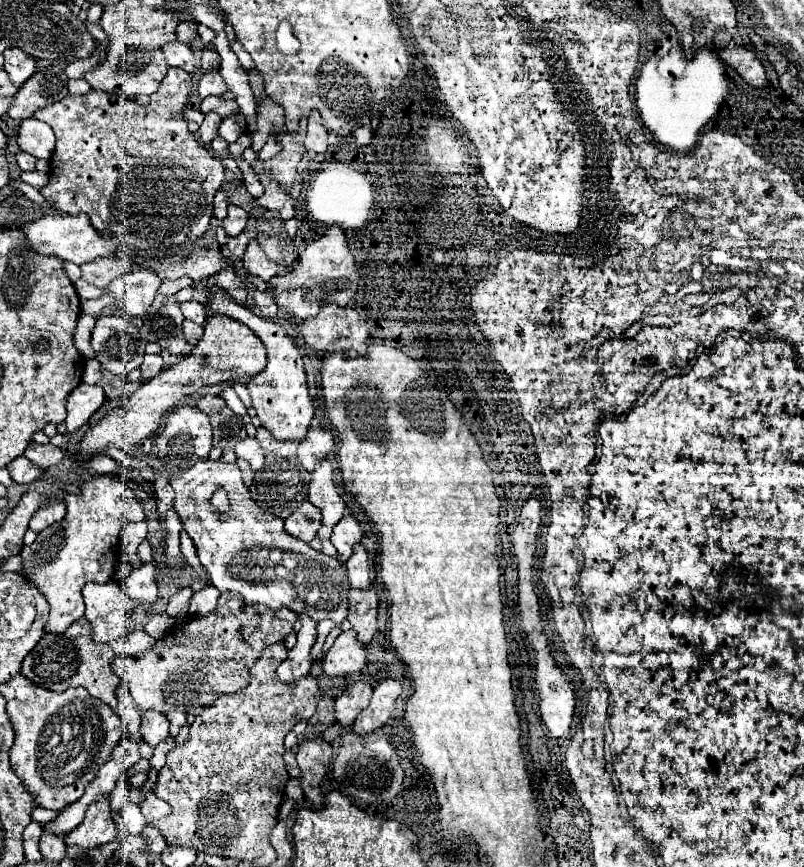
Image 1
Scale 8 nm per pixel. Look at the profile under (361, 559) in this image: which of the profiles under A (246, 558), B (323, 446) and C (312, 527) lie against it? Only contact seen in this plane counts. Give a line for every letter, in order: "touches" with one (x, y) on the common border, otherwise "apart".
A: touches (347, 576)
B: apart
C: apart

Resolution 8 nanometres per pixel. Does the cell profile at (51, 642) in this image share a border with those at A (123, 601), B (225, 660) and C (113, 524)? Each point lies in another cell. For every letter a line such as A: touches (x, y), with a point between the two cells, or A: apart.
A: touches (91, 628)
B: touches (113, 670)
C: touches (67, 627)

